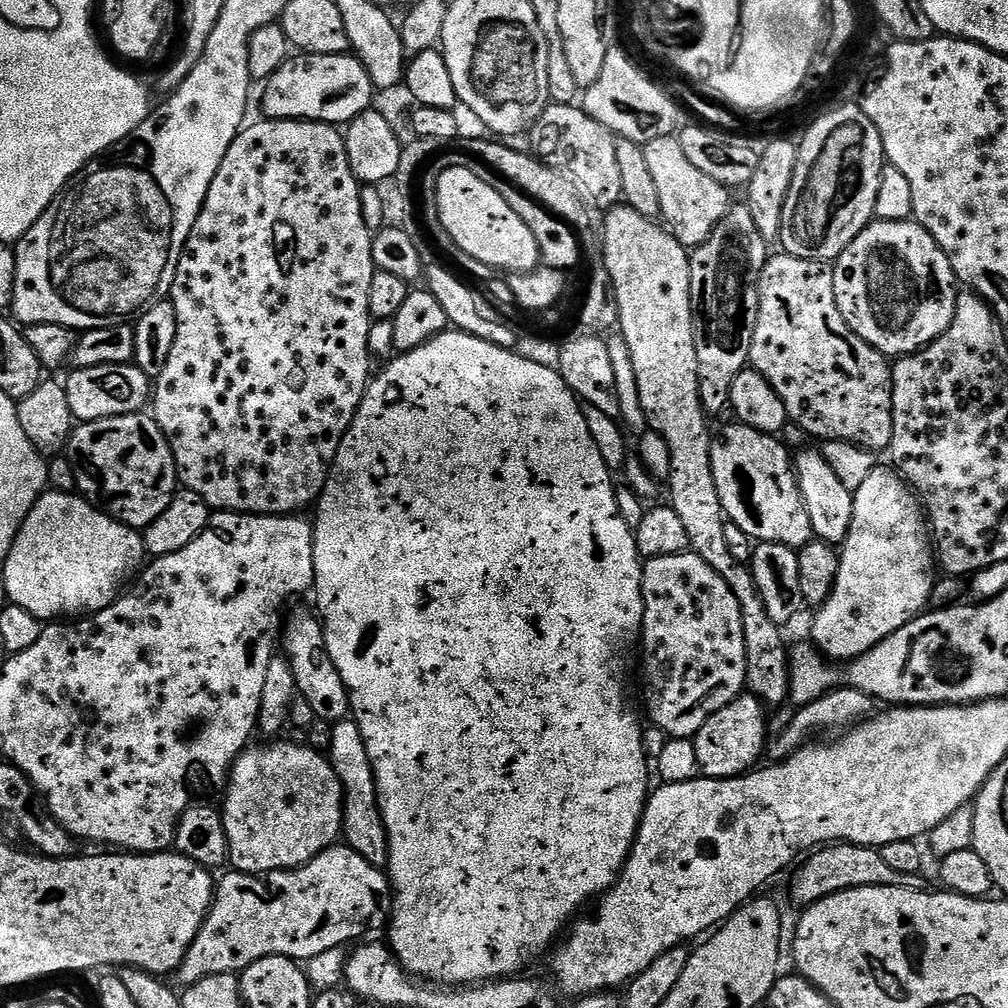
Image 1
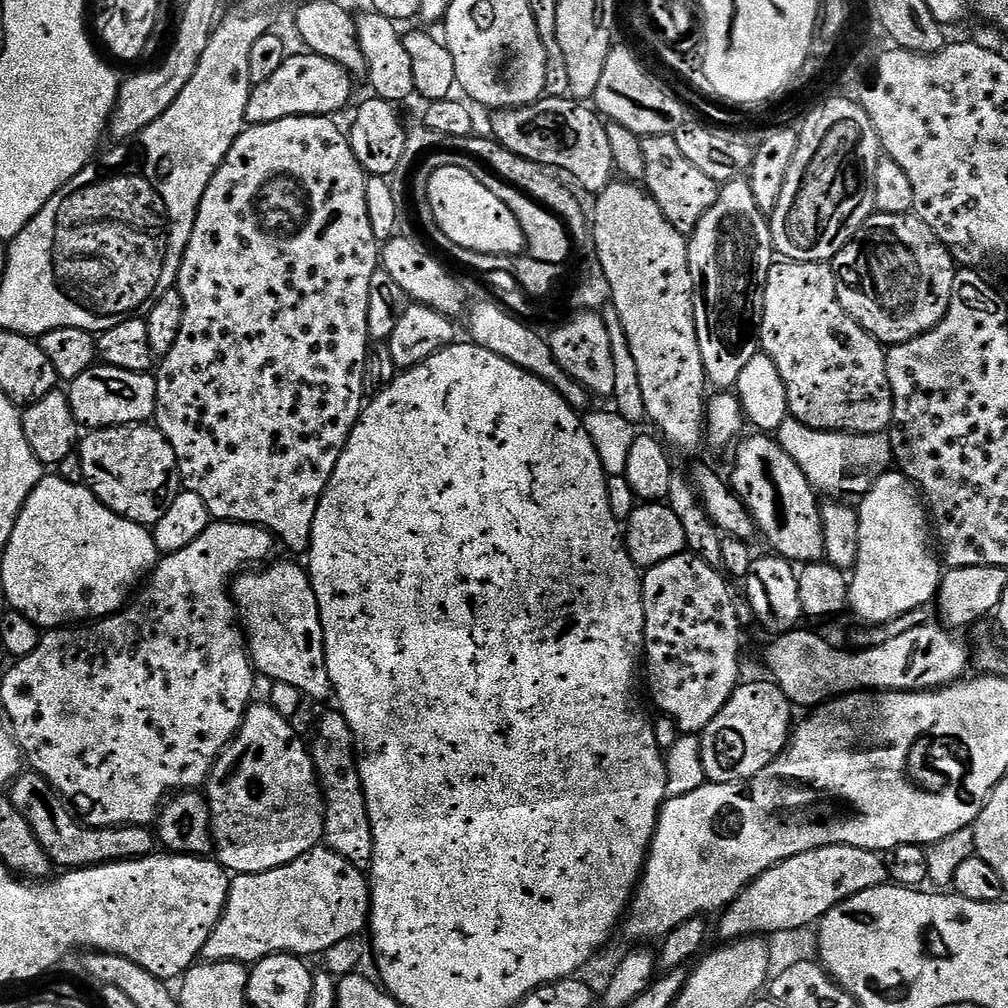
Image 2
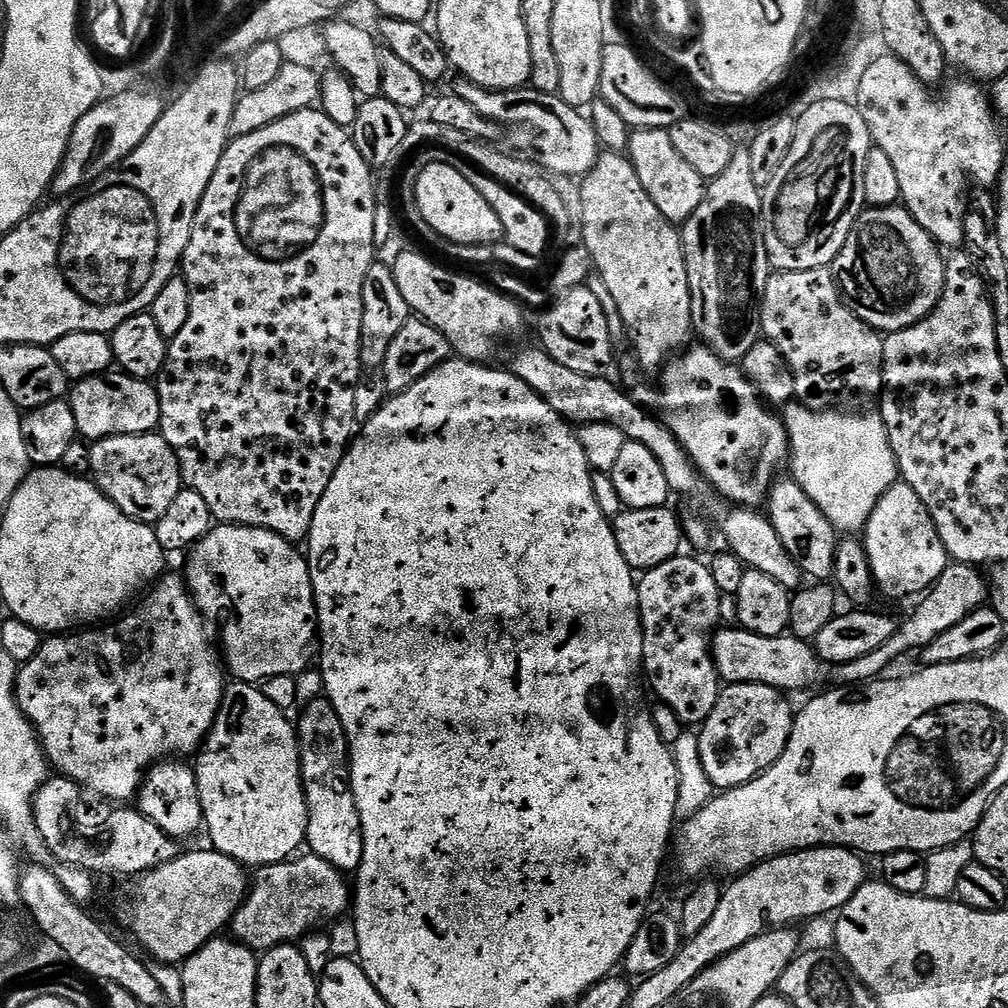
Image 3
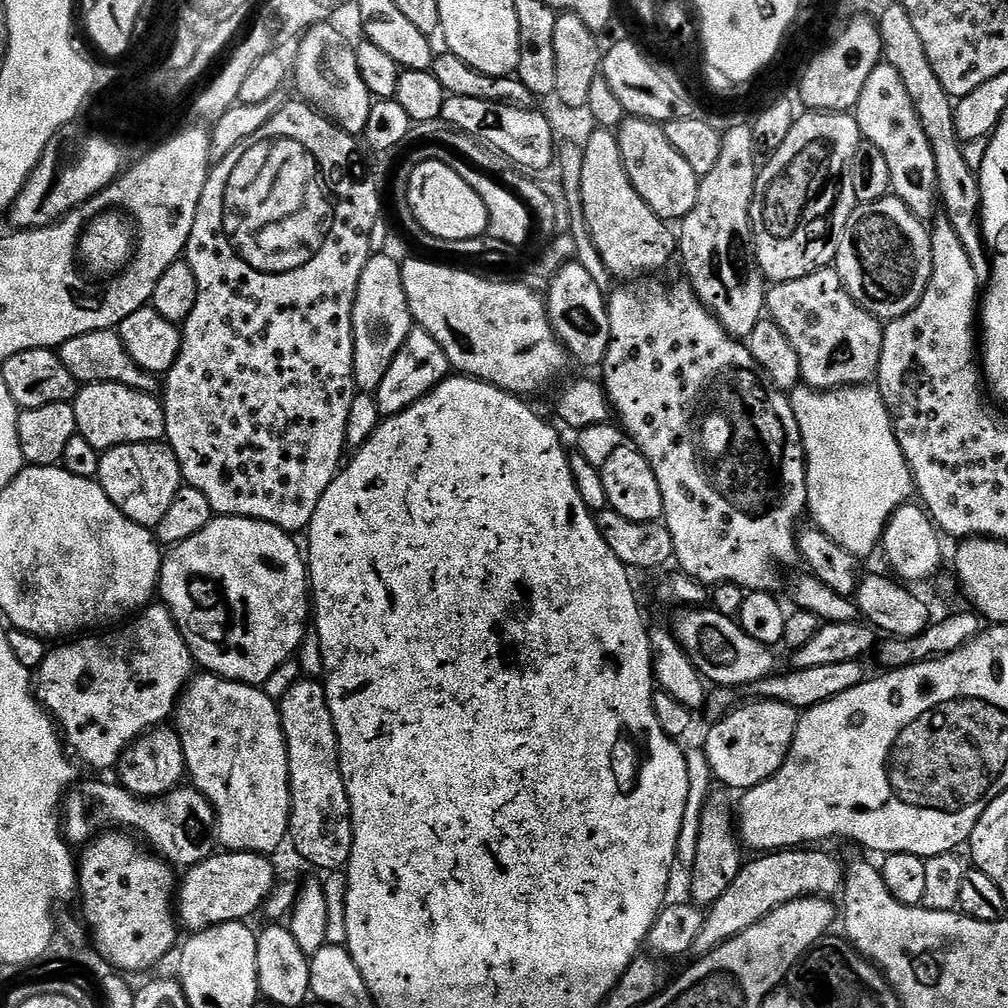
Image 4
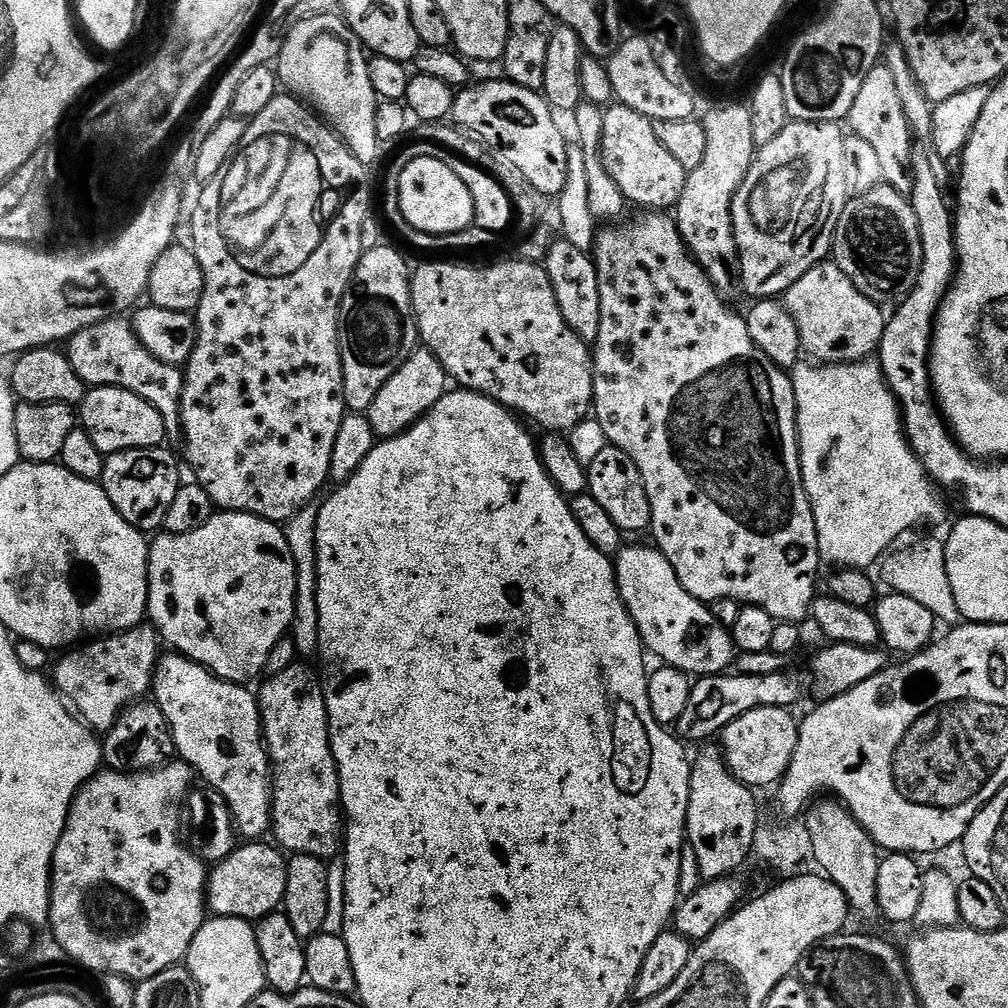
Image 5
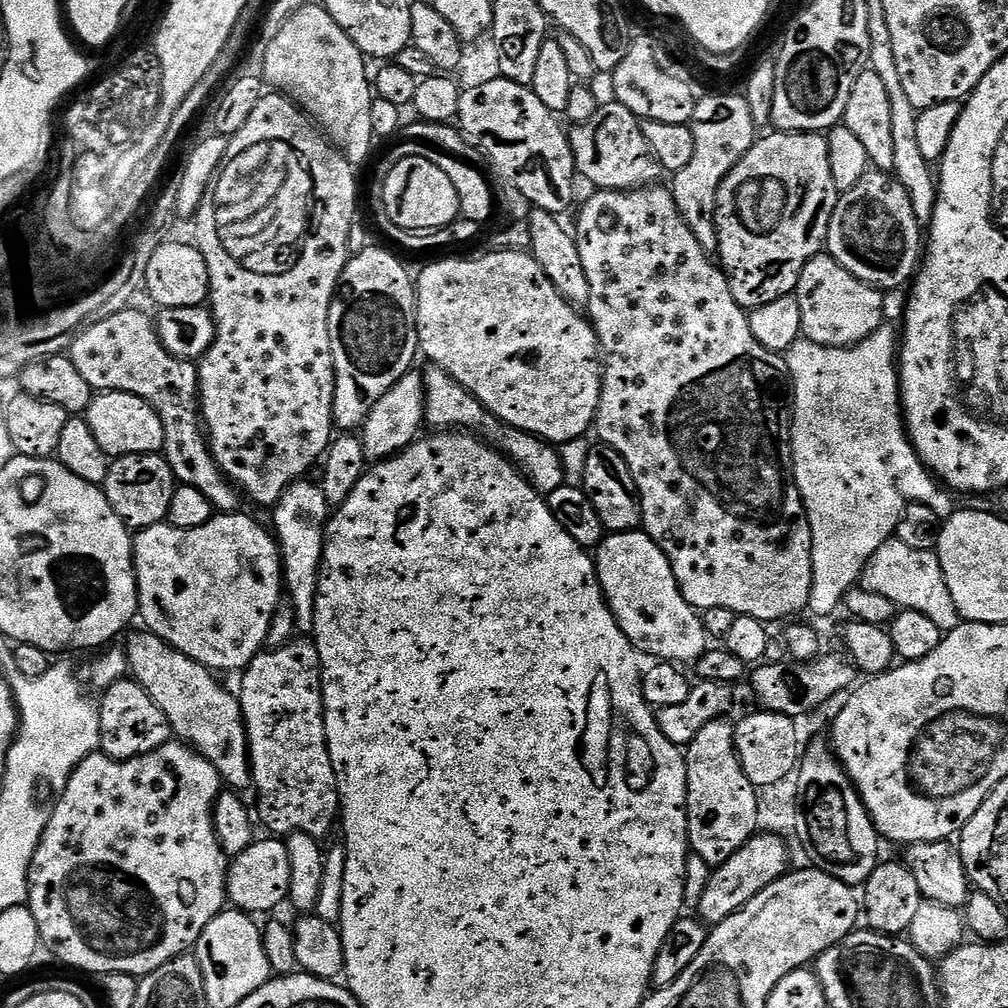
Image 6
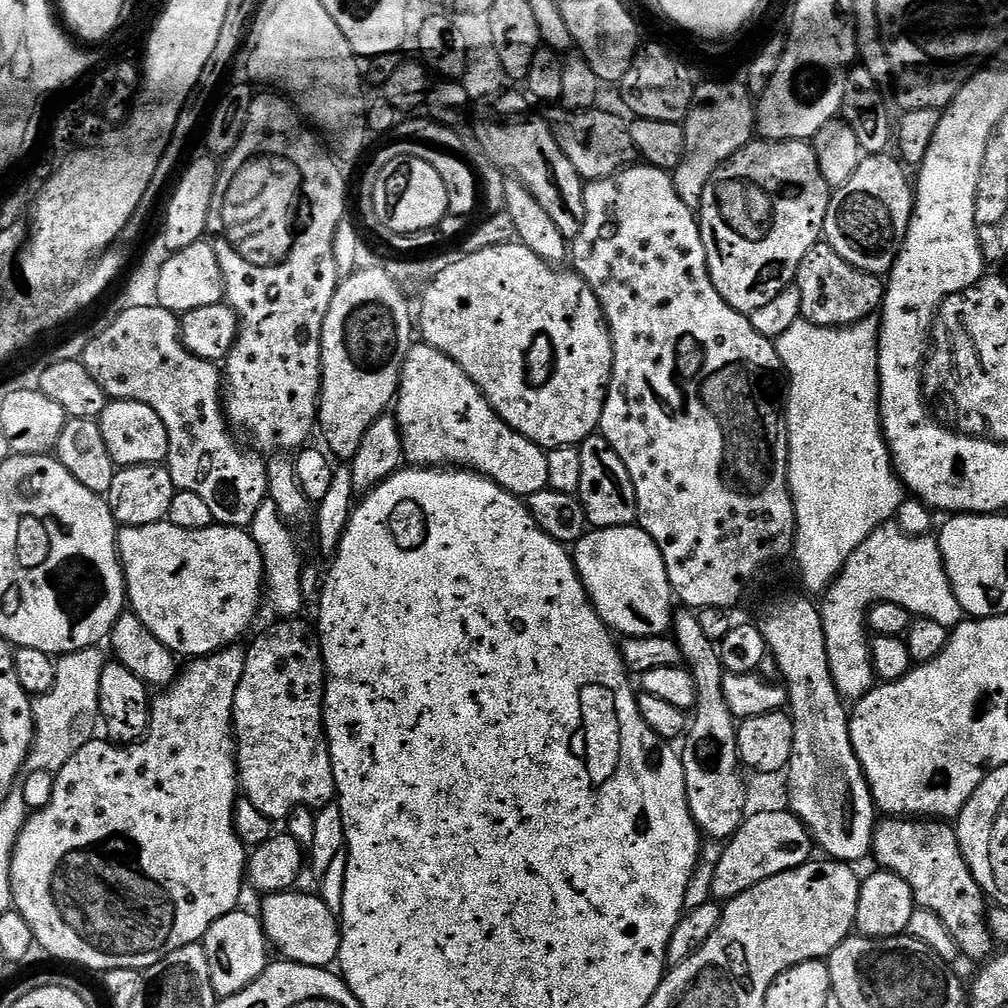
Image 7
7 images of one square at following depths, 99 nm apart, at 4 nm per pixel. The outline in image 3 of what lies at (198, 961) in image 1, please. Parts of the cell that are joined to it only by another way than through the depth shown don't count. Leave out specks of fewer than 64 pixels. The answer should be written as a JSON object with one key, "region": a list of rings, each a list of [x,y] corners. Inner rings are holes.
{"region":[[[300,854],[289,858],[283,864],[268,864],[255,869],[250,880],[248,895],[240,903],[240,909],[232,917],[230,932],[241,944],[253,950],[277,948],[279,944],[291,944],[299,941],[309,932],[319,929],[323,920],[335,922],[345,915],[350,908],[350,884],[345,873],[340,872],[330,862],[311,854]]]}

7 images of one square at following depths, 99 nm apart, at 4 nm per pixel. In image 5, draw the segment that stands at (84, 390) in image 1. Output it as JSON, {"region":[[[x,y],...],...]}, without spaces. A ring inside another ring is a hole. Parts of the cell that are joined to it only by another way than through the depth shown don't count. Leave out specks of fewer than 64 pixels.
{"region":[[[89,387],[84,393],[84,400],[78,406],[78,420],[84,432],[105,457],[122,450],[138,450],[139,448],[159,448],[165,443],[168,431],[162,422],[162,414],[146,402],[146,398],[138,398],[125,388]]]}

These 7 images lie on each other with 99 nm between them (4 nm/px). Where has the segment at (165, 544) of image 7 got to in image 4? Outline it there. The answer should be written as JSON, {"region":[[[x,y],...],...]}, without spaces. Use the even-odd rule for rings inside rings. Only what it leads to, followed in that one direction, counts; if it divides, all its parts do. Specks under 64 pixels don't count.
{"region":[[[216,516],[205,528],[198,530],[194,538],[186,538],[186,542],[169,547],[166,555],[160,562],[160,582],[158,596],[164,607],[170,610],[170,614],[176,620],[178,630],[186,646],[192,652],[192,659],[200,664],[205,673],[222,676],[226,680],[237,680],[239,684],[267,685],[267,680],[287,662],[295,657],[300,650],[300,644],[304,640],[310,628],[310,581],[308,579],[308,566],[305,553],[295,544],[293,537],[283,532],[278,526],[261,520],[251,520],[245,516]]]}

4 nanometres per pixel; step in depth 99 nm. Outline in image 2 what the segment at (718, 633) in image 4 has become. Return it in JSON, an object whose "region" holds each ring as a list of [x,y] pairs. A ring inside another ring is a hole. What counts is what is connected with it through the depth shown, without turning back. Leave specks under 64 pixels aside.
{"region":[[[924,628],[907,630],[898,638],[873,648],[843,652],[816,632],[793,630],[775,637],[764,652],[767,675],[797,709],[811,710],[850,692],[927,692],[955,684],[970,668],[970,652],[964,644],[924,644]]]}

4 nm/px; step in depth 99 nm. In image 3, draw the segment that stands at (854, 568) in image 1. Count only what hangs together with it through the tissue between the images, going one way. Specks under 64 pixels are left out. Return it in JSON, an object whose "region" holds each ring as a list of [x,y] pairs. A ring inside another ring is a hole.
{"region":[[[903,482],[890,486],[890,490],[886,490],[878,506],[874,506],[874,514],[870,514],[868,523],[864,526],[862,539],[868,552],[872,583],[878,589],[879,595],[881,592],[892,600],[904,600],[907,596],[919,597],[928,592],[950,565],[948,551],[934,526],[934,518],[930,518],[930,510],[926,510],[922,498],[914,494],[912,487]]]}

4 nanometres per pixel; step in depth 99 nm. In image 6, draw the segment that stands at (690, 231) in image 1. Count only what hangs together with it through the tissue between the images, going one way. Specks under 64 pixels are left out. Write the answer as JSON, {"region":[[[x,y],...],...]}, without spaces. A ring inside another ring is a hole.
{"region":[[[615,102],[601,103],[594,118],[571,129],[570,139],[576,171],[593,184],[593,189],[625,192],[631,188],[646,188],[661,179],[660,163],[650,150],[650,142],[646,142],[646,134],[642,134],[640,120],[626,110],[626,106]]]}

